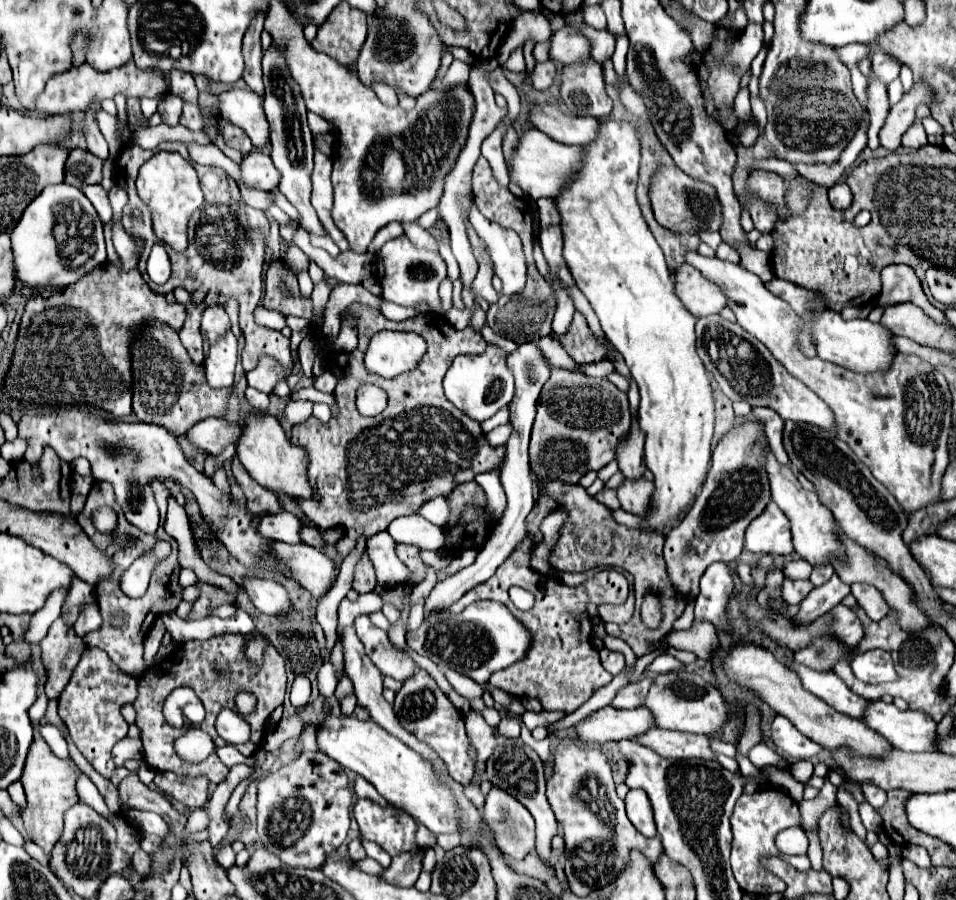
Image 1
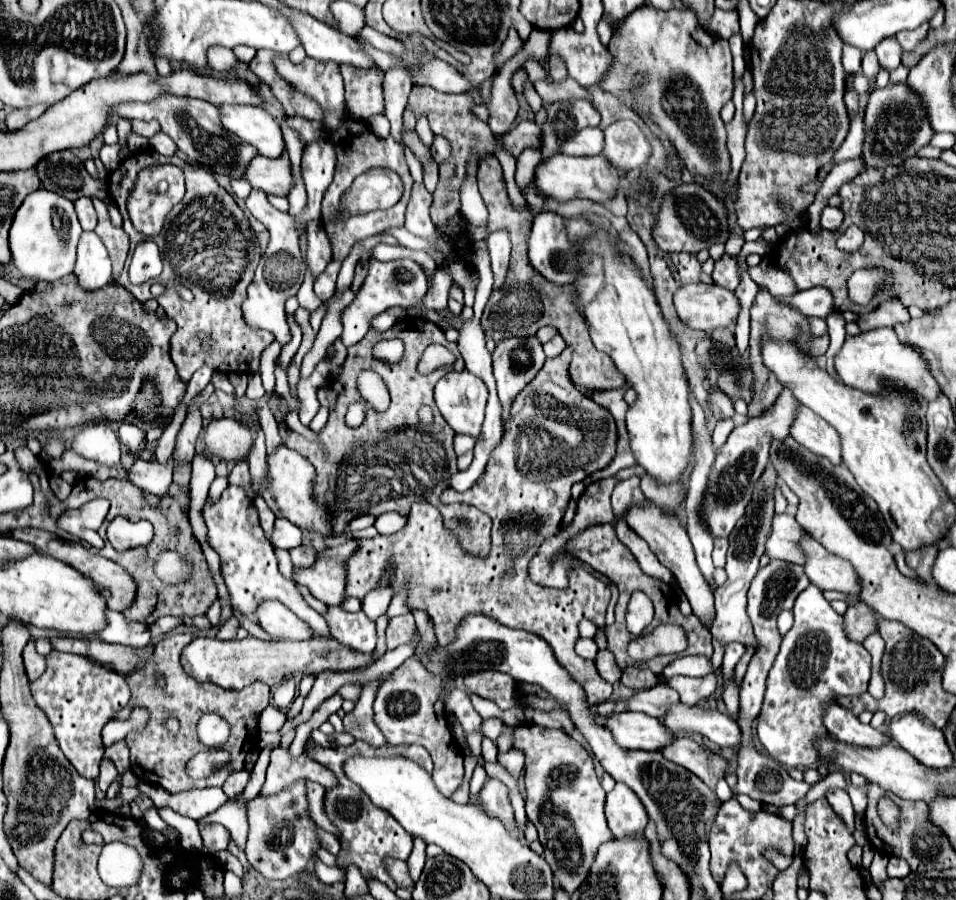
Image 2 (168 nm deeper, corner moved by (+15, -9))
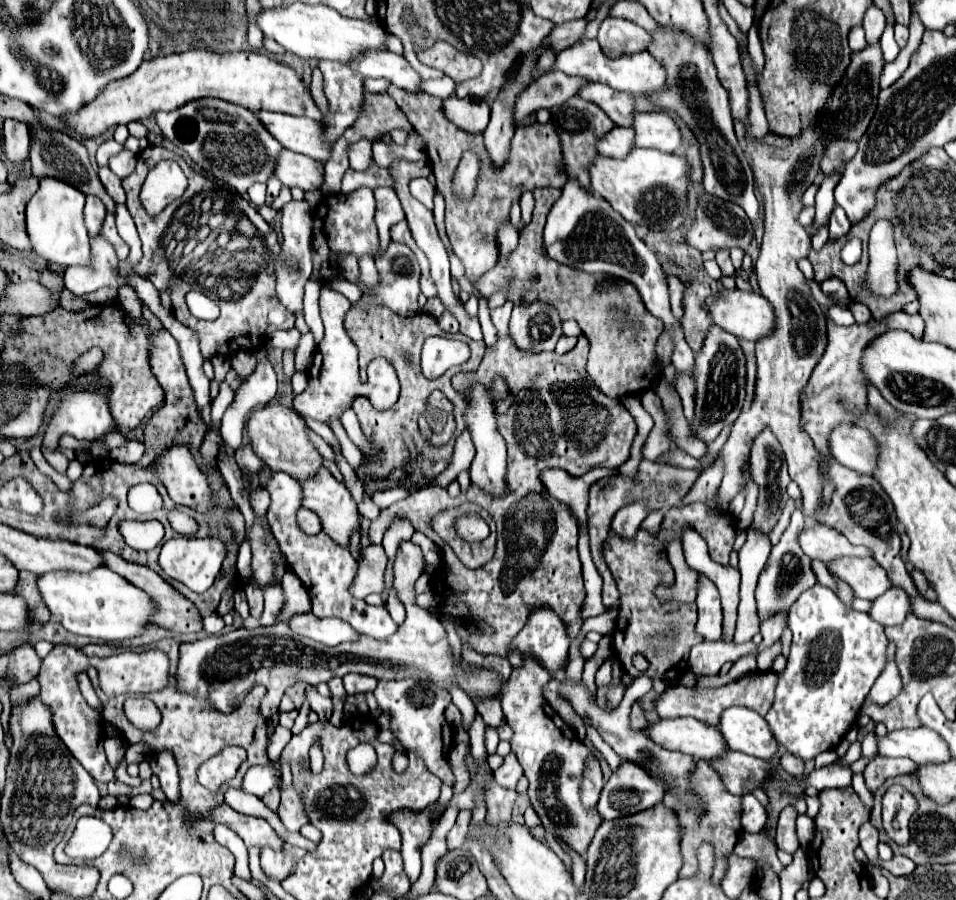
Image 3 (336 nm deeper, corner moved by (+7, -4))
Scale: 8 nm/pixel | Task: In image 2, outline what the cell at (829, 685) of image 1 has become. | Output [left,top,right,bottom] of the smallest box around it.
[824,703,890,747]

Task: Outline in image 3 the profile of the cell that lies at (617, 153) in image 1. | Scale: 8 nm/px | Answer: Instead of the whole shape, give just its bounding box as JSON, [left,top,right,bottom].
[634,110,682,152]

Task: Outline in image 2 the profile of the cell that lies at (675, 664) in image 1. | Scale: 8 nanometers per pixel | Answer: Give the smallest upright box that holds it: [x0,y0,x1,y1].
[658,655,712,683]

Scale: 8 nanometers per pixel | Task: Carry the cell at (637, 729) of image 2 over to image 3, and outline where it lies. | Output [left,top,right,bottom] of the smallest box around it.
[648,718,728,760]

